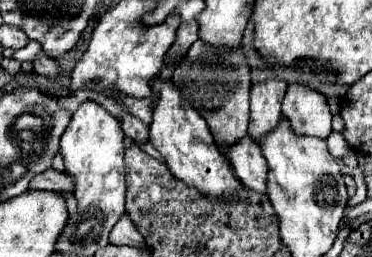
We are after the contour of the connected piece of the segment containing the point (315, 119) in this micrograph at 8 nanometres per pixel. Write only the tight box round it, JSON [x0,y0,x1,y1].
[281,85,331,139]

